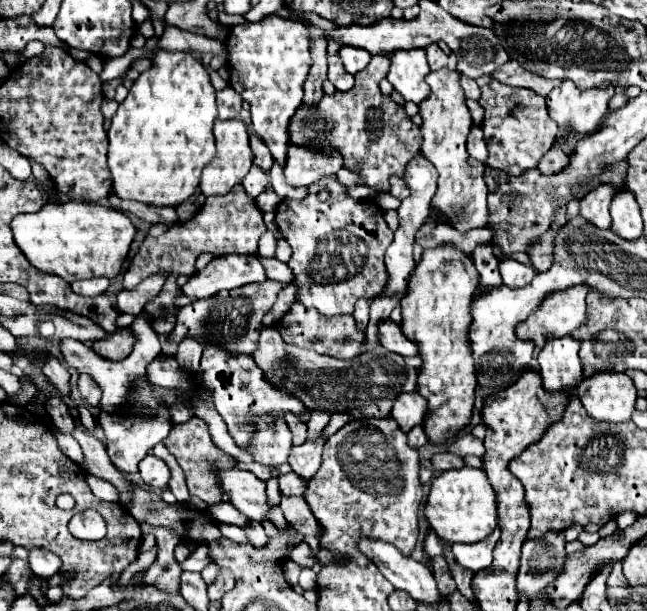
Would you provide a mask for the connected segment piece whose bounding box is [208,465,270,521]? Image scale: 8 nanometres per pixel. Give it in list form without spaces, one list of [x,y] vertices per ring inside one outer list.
[[[216,465],[208,467],[210,473],[216,477],[222,493],[228,495],[228,501],[242,511],[246,517],[262,521],[270,511],[266,503],[266,483],[260,481],[254,473],[244,471],[236,465],[228,469],[220,469]]]

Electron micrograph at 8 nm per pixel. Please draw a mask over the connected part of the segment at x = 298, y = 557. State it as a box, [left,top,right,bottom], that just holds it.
[290,543,314,567]

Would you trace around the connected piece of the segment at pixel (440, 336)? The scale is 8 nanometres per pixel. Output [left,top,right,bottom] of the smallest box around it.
[400,245,478,445]

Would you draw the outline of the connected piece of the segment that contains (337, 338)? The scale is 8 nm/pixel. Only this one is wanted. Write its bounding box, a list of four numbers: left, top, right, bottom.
[276,303,366,359]

